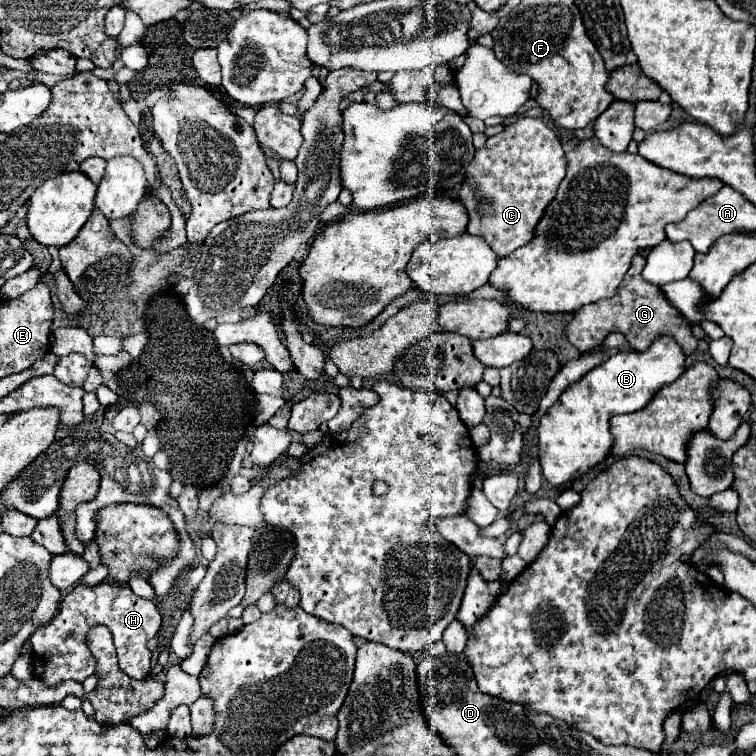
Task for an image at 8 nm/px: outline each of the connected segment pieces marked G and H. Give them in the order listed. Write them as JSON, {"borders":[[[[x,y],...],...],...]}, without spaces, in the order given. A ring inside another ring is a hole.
{"borders":[[[[636,254],[632,258],[632,266],[626,272],[624,282],[620,284],[618,292],[612,298],[588,304],[586,308],[580,308],[574,314],[574,318],[566,326],[566,336],[580,352],[588,352],[588,350],[600,346],[608,332],[622,332],[628,338],[628,344],[640,352],[646,350],[658,336],[674,338],[686,354],[694,352],[698,340],[692,336],[686,318],[666,300],[664,292],[658,286],[654,286],[642,278],[644,266],[646,266],[644,256]]],[[[102,582],[90,588],[76,586],[70,594],[62,598],[58,614],[46,626],[38,628],[30,638],[34,648],[34,676],[50,686],[62,680],[84,682],[88,676],[92,676],[96,664],[90,650],[84,646],[84,636],[94,624],[104,624],[110,628],[120,670],[136,680],[146,678],[152,664],[148,640],[158,634],[162,626],[162,616],[154,602],[136,596],[128,586],[112,582]]]]}

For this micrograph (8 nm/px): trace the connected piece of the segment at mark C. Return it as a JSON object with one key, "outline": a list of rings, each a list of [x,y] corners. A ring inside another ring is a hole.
{"outline":[[[522,116],[514,124],[508,124],[498,136],[488,138],[486,148],[476,150],[474,160],[466,170],[466,178],[460,188],[460,202],[466,206],[470,222],[468,232],[486,240],[498,256],[506,256],[514,248],[520,248],[532,238],[532,232],[542,218],[544,208],[552,202],[558,184],[566,172],[566,158],[562,144],[552,128],[548,128],[540,118]]]}

